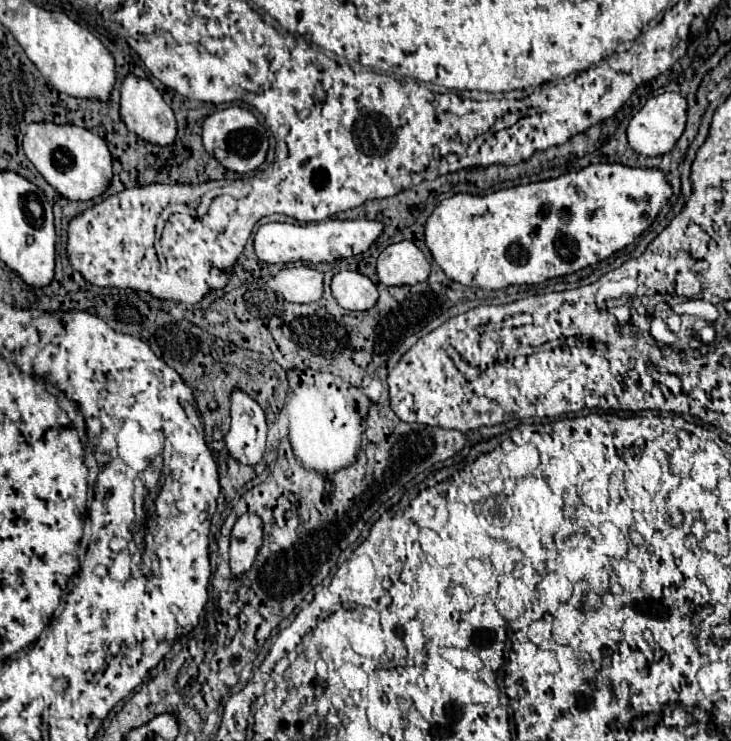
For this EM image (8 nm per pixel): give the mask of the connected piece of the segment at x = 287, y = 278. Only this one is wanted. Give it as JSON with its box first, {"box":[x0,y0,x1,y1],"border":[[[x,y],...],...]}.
{"box":[269,265,323,303],"border":[[[289,265],[271,277],[269,285],[293,303],[313,303],[323,295],[323,273],[311,265]]]}

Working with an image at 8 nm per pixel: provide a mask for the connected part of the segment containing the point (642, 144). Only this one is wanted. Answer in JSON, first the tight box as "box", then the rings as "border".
{"box":[627,93,687,157],"border":[[[661,93],[657,97],[649,97],[627,125],[627,139],[631,149],[643,157],[655,157],[667,153],[681,137],[685,129],[685,117],[687,117],[687,101],[679,93]]]}

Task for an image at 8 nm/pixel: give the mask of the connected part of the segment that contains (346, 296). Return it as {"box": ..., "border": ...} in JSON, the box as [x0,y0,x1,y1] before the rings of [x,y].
{"box":[331,271,377,311],"border":[[[339,271],[331,281],[331,291],[337,303],[349,311],[365,311],[377,303],[375,283],[357,271]]]}

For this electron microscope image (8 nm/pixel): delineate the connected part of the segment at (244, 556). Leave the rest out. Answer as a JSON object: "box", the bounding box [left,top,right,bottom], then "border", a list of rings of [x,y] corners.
{"box":[229,511,263,579],"border":[[[247,511],[235,521],[231,531],[229,543],[231,579],[243,577],[251,569],[261,545],[263,545],[263,521],[257,513]]]}

